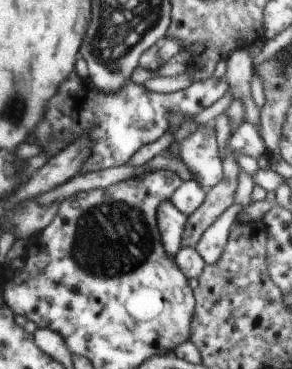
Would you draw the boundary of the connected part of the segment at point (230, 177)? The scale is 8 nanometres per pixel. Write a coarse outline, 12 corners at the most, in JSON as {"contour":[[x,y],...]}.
{"contour":[[227,143],[222,178],[186,216],[182,247],[195,247],[204,230],[233,203],[238,154]]}

